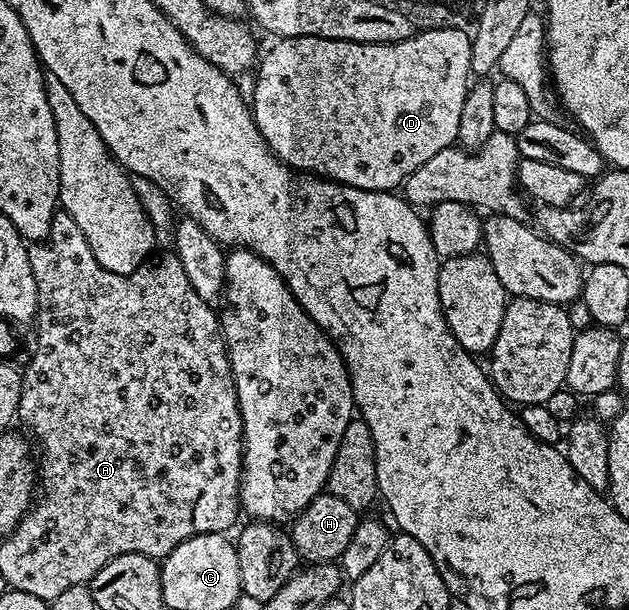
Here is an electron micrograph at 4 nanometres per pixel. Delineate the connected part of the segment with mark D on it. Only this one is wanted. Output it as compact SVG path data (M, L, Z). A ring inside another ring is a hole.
M453 26L418 30L406 40L401 40L395 44L361 44L360 42L333 40L319 36L287 36L279 39L275 43L278 45L267 56L265 53L257 65L258 77L254 80L254 100L252 96L254 124L266 140L266 147L283 164L287 164L289 168L299 172L334 180L337 184L347 184L360 190L390 192L397 189L406 177L412 174L412 170L424 166L424 162L428 162L428 158L432 158L432 154L440 154L440 150L451 147L458 139L460 110L464 110L464 98L472 84L470 70L471 37L467 33L465 36L459 28Z

